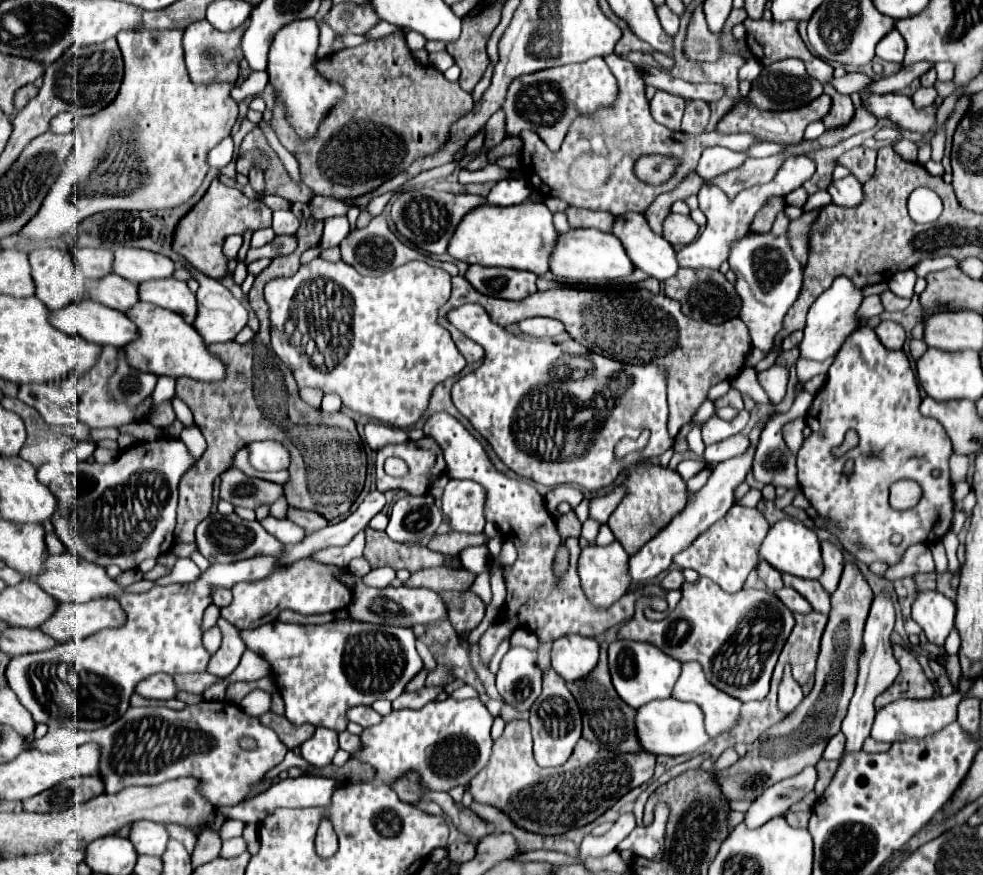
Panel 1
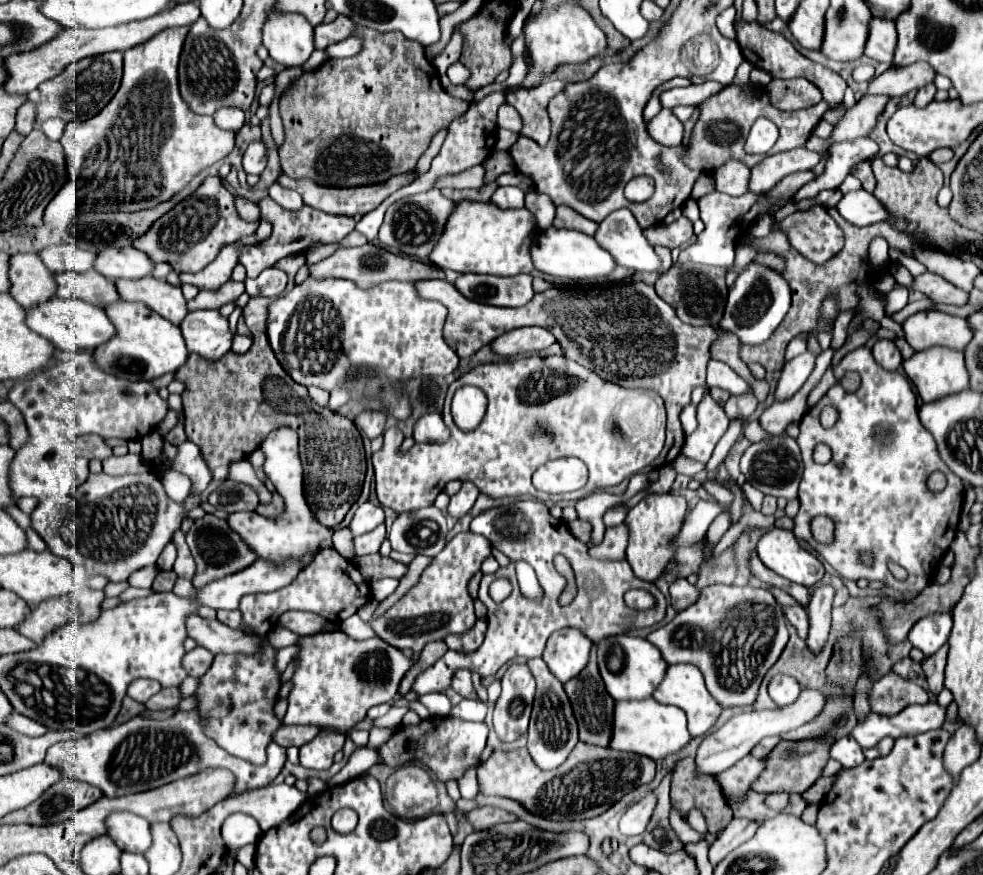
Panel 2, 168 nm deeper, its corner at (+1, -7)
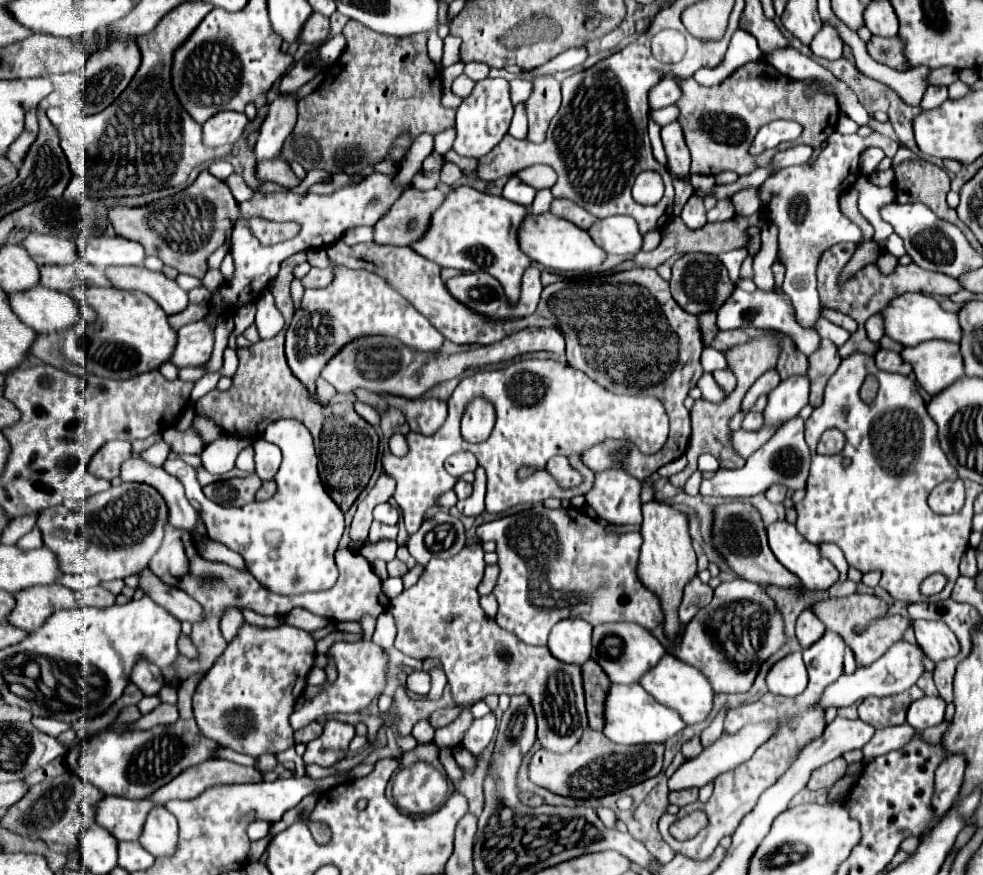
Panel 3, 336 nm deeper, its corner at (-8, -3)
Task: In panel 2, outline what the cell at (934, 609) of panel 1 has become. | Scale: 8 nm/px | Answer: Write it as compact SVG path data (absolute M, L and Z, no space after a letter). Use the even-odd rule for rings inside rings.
M930 614L914 624L908 634L908 640L914 648L922 650L924 656L932 656L946 644L952 630L950 614Z

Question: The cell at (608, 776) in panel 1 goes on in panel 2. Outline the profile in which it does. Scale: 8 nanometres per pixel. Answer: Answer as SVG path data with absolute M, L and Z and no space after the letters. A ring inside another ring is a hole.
M578 742L566 762L556 770L540 770L526 748L512 752L494 752L480 768L480 792L520 800L530 812L548 820L586 820L606 812L626 792L650 784L654 778L654 760L630 752L616 752ZM560 796L560 804L558 804Z

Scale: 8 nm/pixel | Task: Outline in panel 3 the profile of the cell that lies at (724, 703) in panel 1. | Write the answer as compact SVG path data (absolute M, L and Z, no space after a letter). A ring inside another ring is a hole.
M665 654L665 656L663 656L663 662L659 662L659 664L653 668L653 672L649 672L647 676L643 676L641 686L643 686L657 702L661 702L661 704L665 704L665 706L671 706L671 708L675 708L677 712L681 712L681 716L683 716L683 720L685 720L687 726L703 722L703 720L711 714L711 710L713 710L715 692L713 692L711 684L707 682L707 676L705 676L701 670L693 668L691 664L681 662L679 658L675 658L675 656L671 656L671 654Z

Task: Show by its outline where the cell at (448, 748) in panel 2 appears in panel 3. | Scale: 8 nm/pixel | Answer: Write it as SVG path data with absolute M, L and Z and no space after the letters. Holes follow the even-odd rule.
M487 714L479 720L473 720L473 724L469 726L469 730L465 732L465 736L461 740L461 746L475 756L481 754L489 746L489 742L493 740L495 728L497 728L497 720L493 714Z

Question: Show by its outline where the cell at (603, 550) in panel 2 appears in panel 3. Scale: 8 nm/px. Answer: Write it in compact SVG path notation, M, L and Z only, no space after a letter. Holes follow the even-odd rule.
M605 470L595 474L591 492L585 494L587 504L593 506L599 518L611 524L641 524L641 480L619 470Z

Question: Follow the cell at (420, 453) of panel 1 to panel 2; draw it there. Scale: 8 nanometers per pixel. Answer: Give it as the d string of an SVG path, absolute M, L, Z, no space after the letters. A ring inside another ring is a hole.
M526 356L518 360L492 362L482 364L460 376L450 384L442 418L450 428L450 440L444 444L414 444L406 454L400 454L396 448L402 444L402 432L398 428L388 428L384 432L384 446L380 452L372 454L372 464L376 472L376 494L382 506L392 508L396 514L412 512L424 506L432 506L436 496L444 490L444 486L454 480L470 480L478 486L478 490L494 500L498 498L516 498L516 496L532 496L538 500L556 500L552 494L538 492L532 486L532 474L538 466L548 460L576 456L588 466L588 484L572 494L562 498L578 500L592 494L598 488L608 488L620 484L624 478L638 474L648 468L652 460L662 452L664 446L664 430L666 430L666 410L664 402L654 390L626 390L616 384L604 382L588 368L564 358L564 356ZM460 386L478 386L488 396L488 410L482 424L472 432L462 432L456 428L450 416L450 400Z

